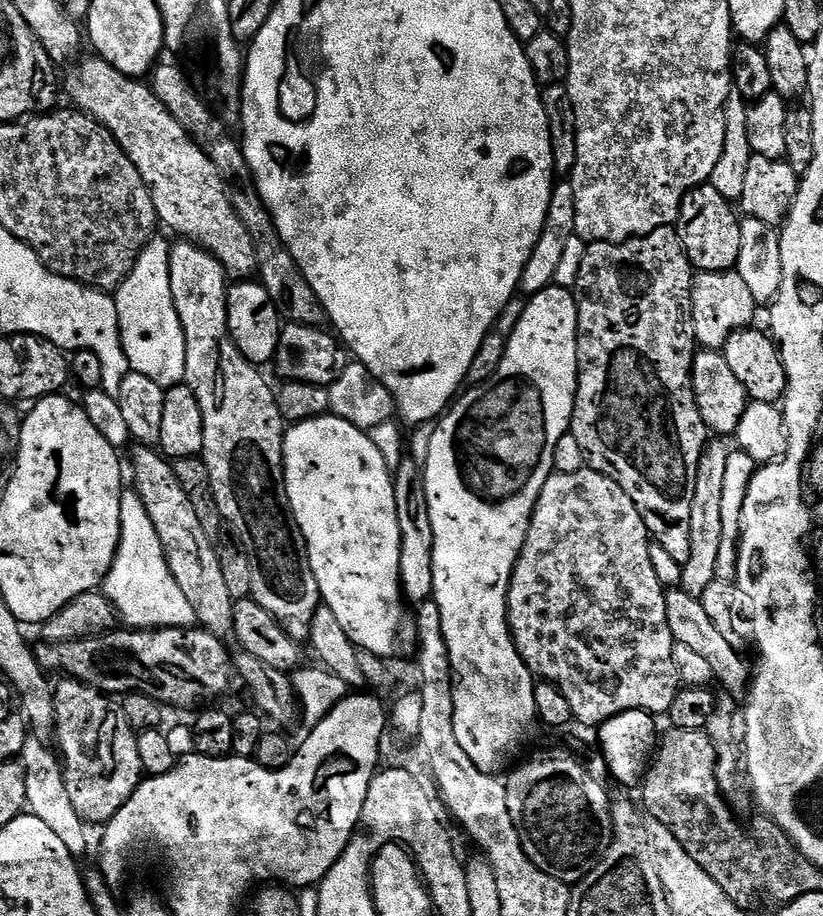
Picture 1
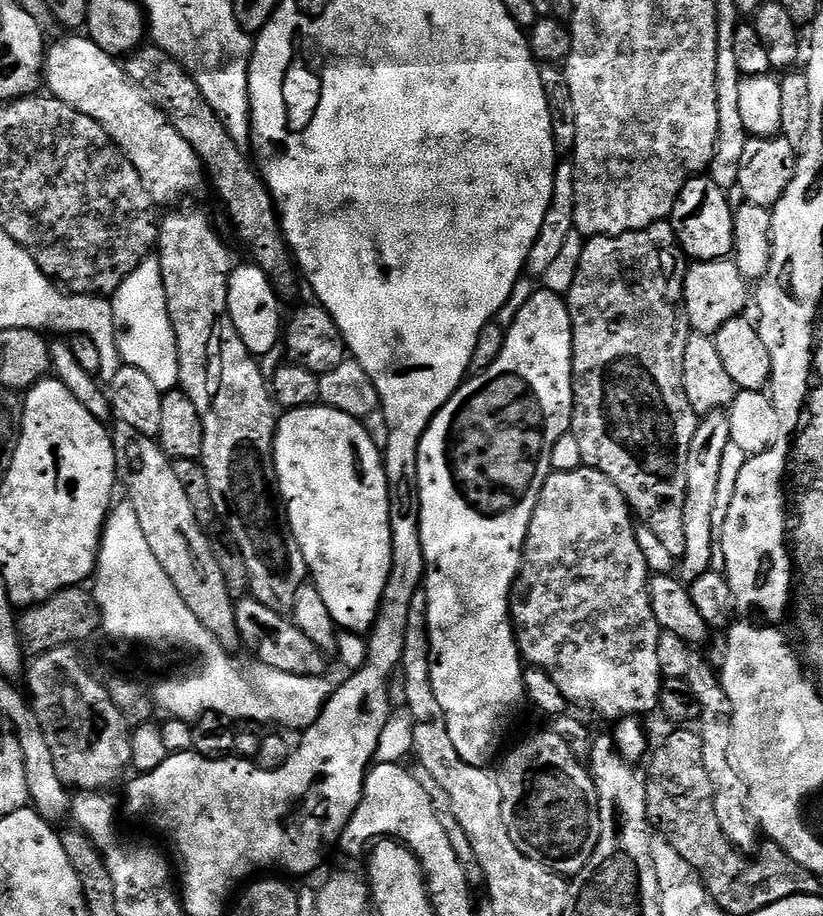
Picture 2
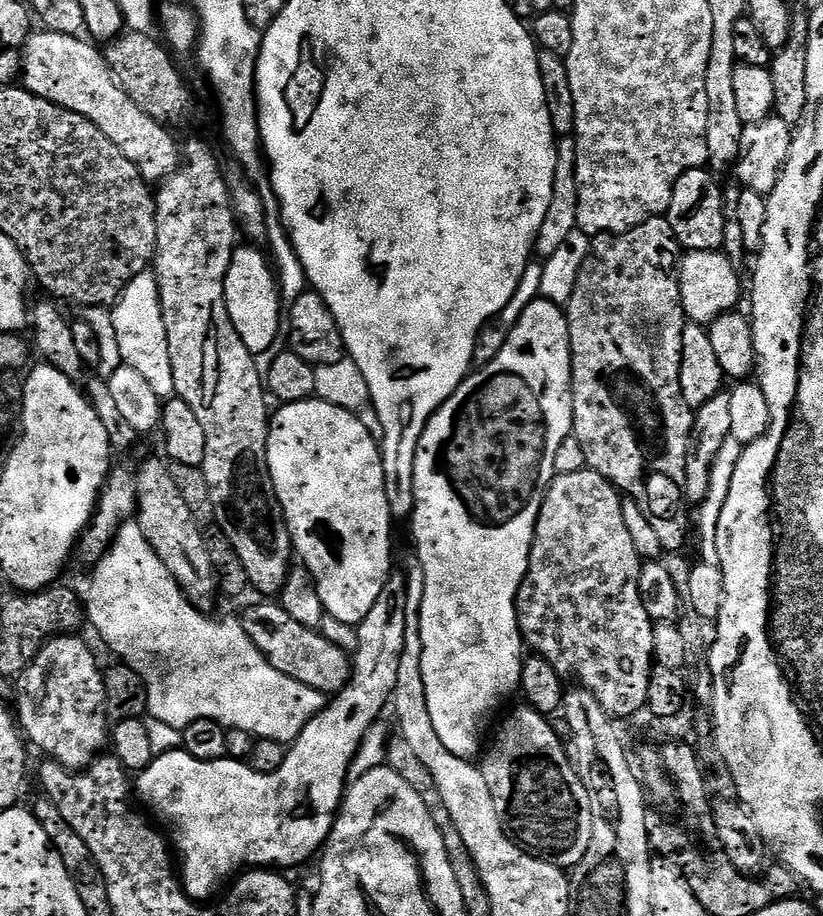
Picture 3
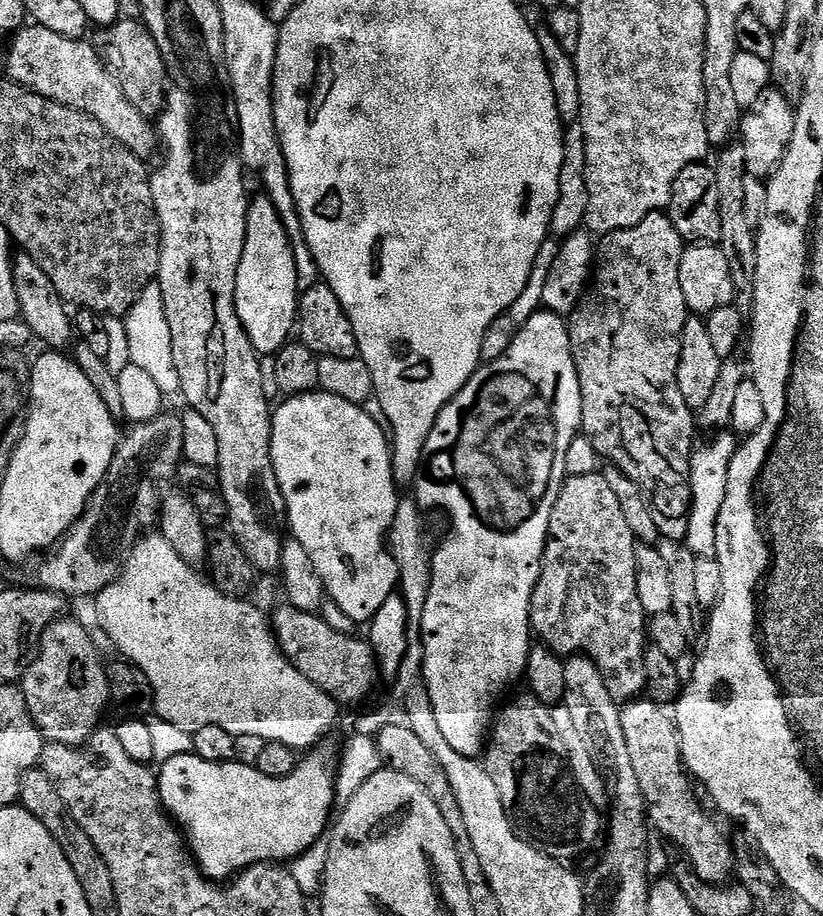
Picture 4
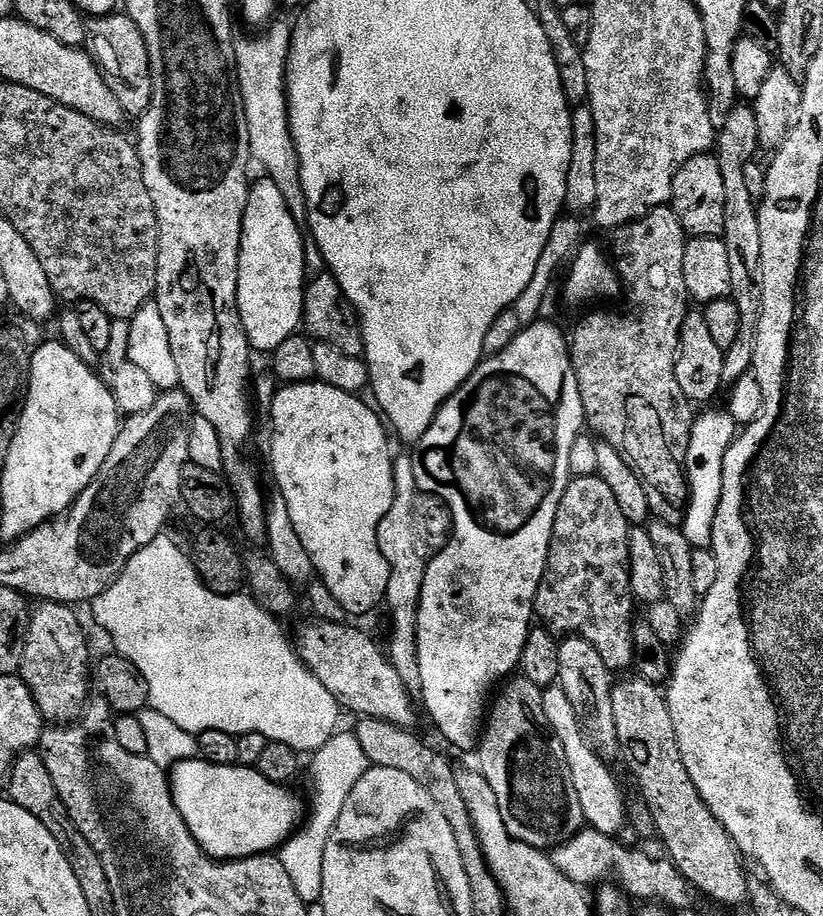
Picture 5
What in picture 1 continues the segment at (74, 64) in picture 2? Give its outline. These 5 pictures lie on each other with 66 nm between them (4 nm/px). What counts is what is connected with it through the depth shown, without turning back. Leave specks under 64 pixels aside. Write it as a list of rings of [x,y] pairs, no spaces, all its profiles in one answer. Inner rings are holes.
[[[93,59],[82,61],[69,74],[66,92],[72,95],[79,111],[110,130],[138,174],[142,174],[142,182],[146,182],[152,195],[157,221],[177,232],[177,237],[192,241],[218,258],[229,277],[240,282],[255,277],[254,242],[250,242],[250,230],[246,230],[246,222],[238,218],[238,210],[230,202],[228,184],[218,174],[218,166],[178,126],[178,118],[162,106],[147,83],[120,73],[106,60]]]

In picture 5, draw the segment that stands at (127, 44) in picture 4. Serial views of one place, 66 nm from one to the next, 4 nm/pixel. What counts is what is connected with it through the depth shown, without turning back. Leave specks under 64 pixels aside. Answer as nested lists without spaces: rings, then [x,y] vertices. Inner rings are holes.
[[[111,14],[89,19],[84,29],[86,30],[87,51],[98,66],[100,73],[103,74],[106,86],[110,86],[125,117],[144,116],[152,97],[152,71],[146,42],[138,26],[134,26],[134,22],[126,14]]]

